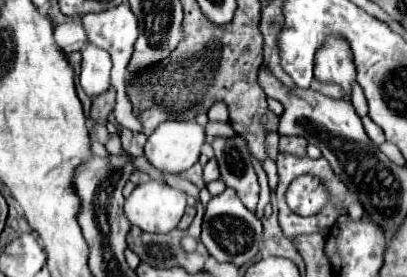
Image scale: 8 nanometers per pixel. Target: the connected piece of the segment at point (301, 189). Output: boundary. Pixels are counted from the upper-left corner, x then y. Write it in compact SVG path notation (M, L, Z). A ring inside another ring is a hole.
M302 175L290 183L286 201L294 213L314 215L326 203L326 189L316 177Z

